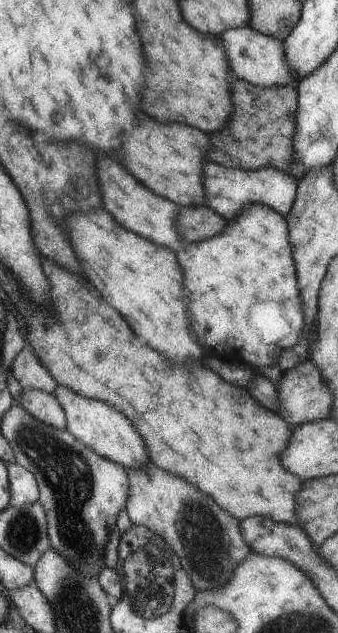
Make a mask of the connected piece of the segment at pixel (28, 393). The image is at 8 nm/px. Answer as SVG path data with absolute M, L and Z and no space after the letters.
M27 388L21 392L18 403L32 418L42 421L45 425L60 430L66 426L63 408L52 393L39 388Z

